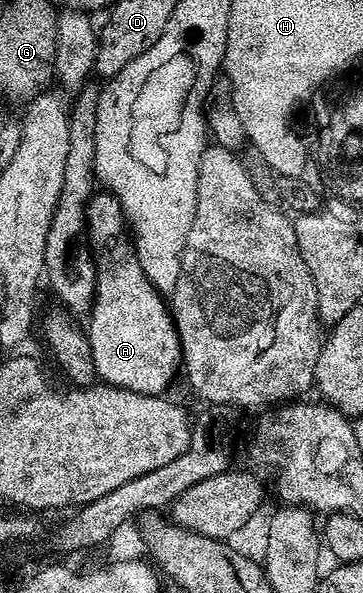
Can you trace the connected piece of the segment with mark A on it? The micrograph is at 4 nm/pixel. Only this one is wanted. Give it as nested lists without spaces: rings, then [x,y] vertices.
[[[96,192],[89,199],[86,238],[96,264],[96,297],[86,318],[86,333],[90,348],[93,349],[97,379],[101,383],[130,392],[163,395],[164,389],[175,380],[176,370],[178,374],[182,366],[180,337],[165,295],[158,293],[146,272],[142,272],[142,264],[138,260],[136,247],[126,225],[124,210],[113,194]]]

